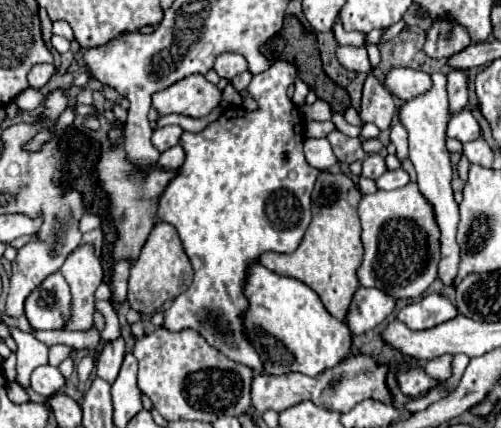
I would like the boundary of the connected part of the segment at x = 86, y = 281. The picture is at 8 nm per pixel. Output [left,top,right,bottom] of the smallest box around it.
[59,246,103,330]

